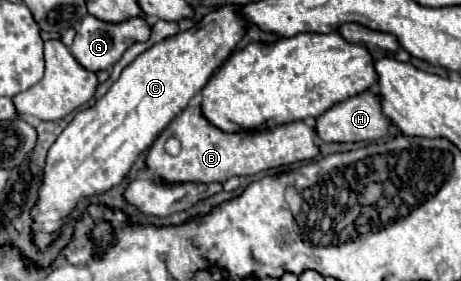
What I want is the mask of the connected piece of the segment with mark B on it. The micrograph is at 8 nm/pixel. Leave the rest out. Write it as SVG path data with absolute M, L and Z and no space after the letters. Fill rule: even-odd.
M192 104L182 110L168 126L160 132L146 156L146 172L150 172L158 182L164 184L184 184L184 182L226 182L232 176L254 176L268 168L278 168L302 160L312 160L318 156L320 150L316 146L316 130L306 122L290 122L282 126L274 126L272 130L252 130L252 132L238 132L226 134L220 132L216 126L204 120L198 106ZM168 138L176 138L182 148L180 154L172 156L164 150Z

